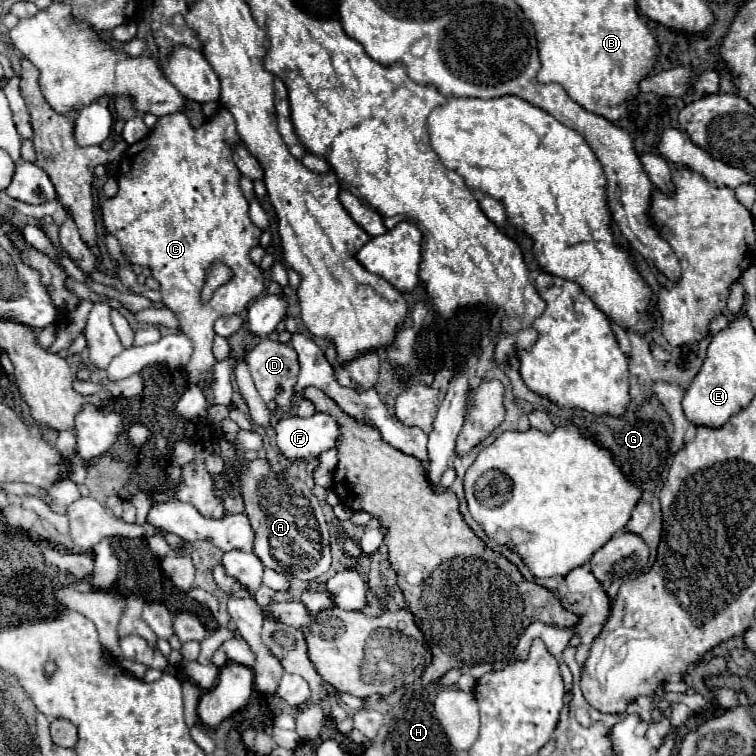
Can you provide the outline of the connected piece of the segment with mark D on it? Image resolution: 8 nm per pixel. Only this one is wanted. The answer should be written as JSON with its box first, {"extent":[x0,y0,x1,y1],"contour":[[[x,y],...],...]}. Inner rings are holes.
{"extent":[245,338,299,410],"contour":[[[263,338],[255,348],[251,348],[247,352],[245,362],[249,366],[249,372],[253,376],[253,384],[255,384],[257,392],[261,394],[261,398],[265,402],[275,402],[275,406],[281,410],[289,410],[291,398],[293,398],[293,386],[297,382],[297,372],[299,372],[297,354],[293,352],[293,348],[289,344],[281,344],[281,342]]]}

